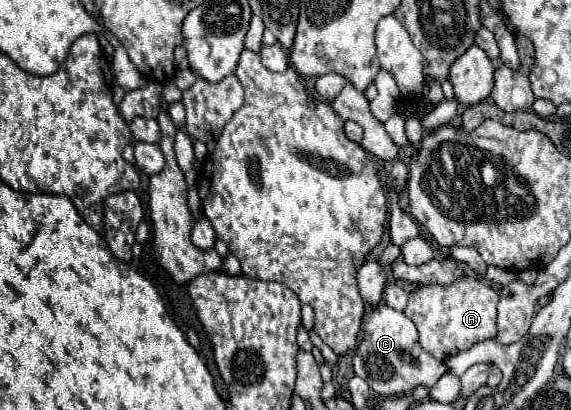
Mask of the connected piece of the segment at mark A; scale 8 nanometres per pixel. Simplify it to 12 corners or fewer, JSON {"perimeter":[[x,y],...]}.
{"perimeter":[[419,286],[405,316],[437,360],[495,338],[499,292]]}

